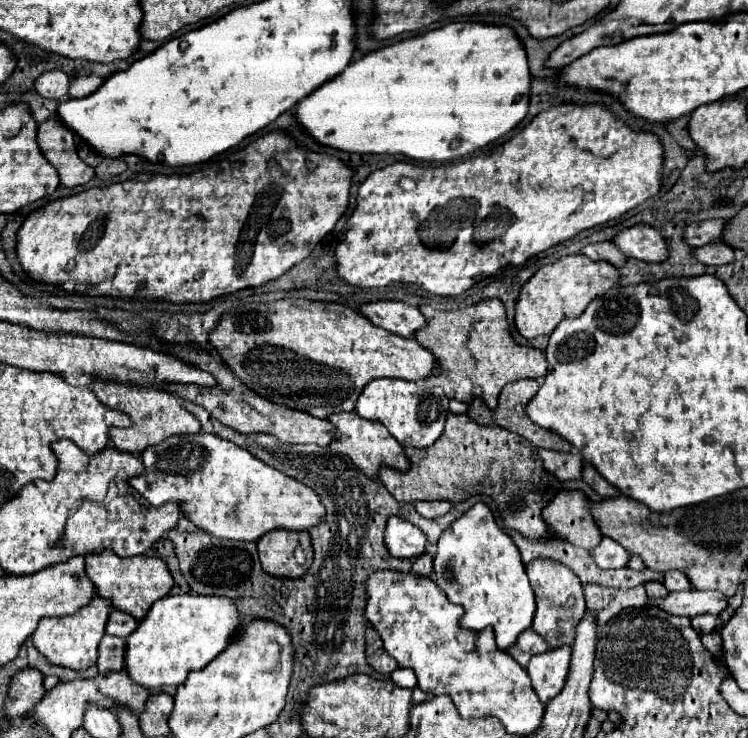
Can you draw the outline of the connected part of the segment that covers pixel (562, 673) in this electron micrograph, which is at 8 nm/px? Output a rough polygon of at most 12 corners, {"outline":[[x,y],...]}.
{"outline":[[572,646],[546,650],[526,670],[540,702],[564,688]]}

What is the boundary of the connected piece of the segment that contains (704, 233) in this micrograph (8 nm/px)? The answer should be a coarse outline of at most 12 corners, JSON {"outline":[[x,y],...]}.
{"outline":[[728,220],[692,222],[684,240],[698,248],[720,240]]}

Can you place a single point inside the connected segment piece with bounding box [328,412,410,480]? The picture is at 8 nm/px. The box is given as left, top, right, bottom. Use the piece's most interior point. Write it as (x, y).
(369, 445)

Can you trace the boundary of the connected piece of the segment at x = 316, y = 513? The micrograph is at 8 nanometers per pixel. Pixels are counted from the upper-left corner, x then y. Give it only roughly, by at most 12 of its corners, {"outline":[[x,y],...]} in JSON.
{"outline":[[214,434],[146,448],[152,506],[250,542],[326,516],[312,488]]}

